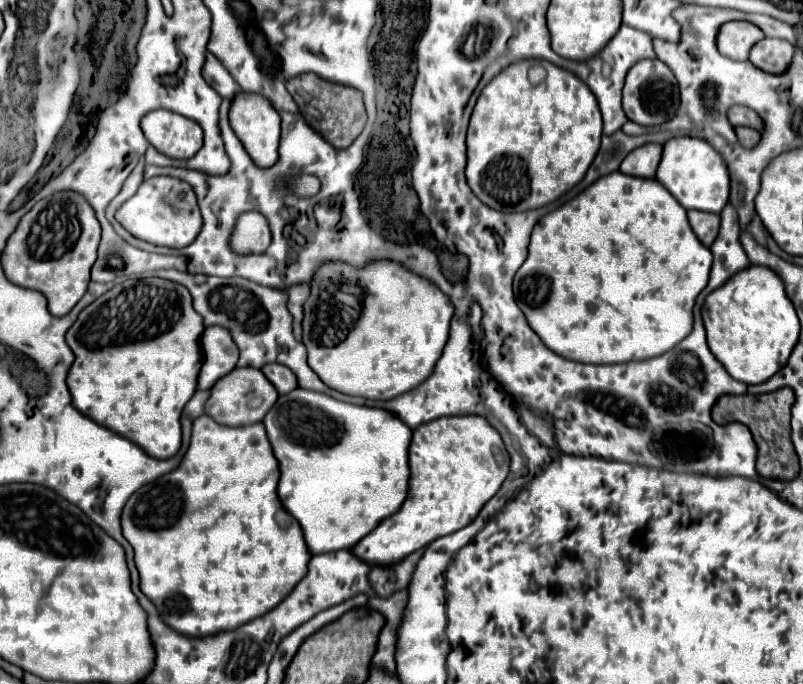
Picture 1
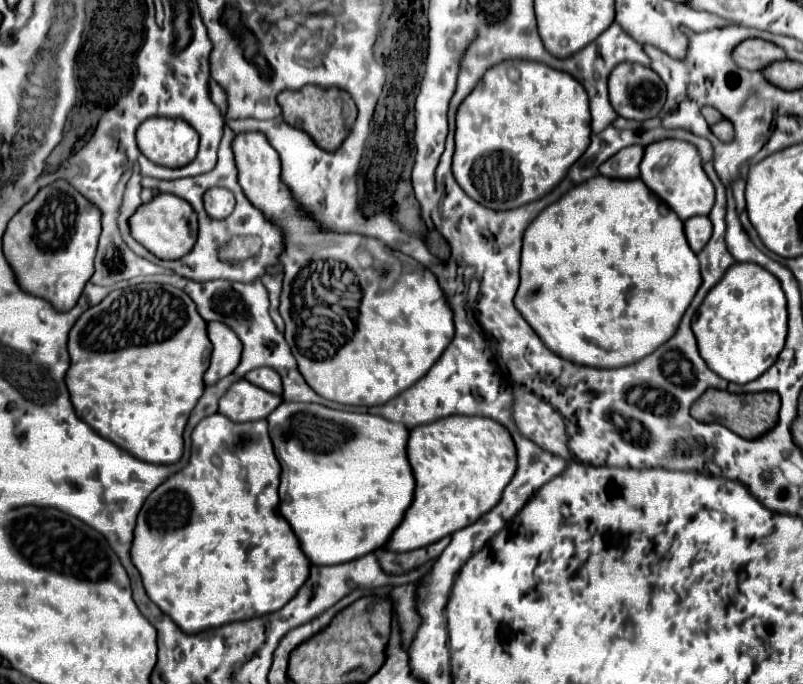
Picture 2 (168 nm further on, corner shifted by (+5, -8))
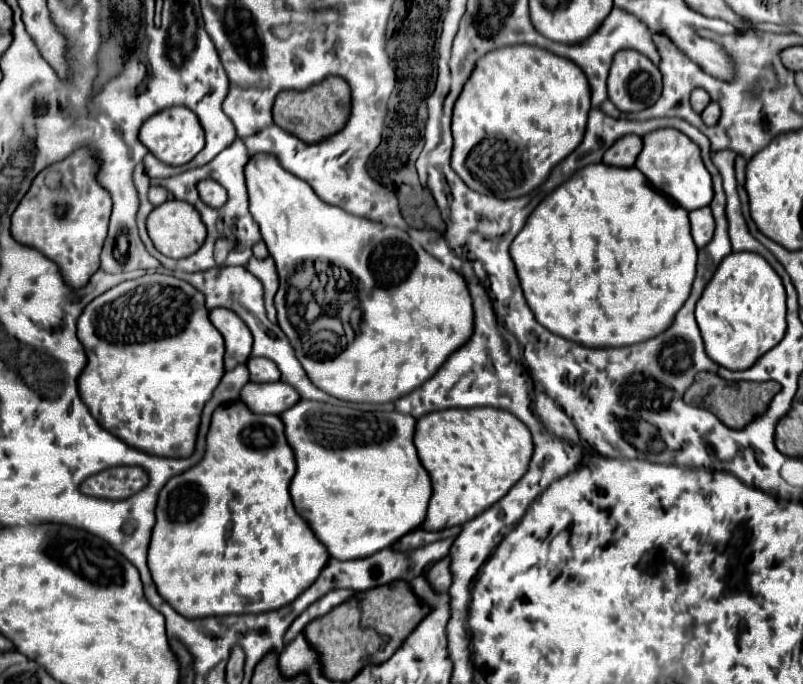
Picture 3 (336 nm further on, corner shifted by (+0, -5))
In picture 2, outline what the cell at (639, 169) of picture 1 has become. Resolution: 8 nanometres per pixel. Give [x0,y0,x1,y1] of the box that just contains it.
[599,146,645,180]

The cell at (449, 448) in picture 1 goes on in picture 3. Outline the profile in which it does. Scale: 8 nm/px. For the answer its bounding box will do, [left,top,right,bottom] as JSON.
[414,407,534,531]

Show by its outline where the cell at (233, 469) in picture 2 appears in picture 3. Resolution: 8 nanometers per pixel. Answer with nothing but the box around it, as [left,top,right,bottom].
[148,401,330,619]

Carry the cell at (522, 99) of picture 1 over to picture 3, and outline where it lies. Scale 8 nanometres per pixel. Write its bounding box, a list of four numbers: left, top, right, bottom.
[452,45,590,199]

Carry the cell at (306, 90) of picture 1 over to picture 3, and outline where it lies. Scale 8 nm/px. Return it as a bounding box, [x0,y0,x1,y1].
[272,77,350,143]

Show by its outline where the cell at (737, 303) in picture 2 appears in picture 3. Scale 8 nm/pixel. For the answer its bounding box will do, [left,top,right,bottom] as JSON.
[696,251,786,371]

